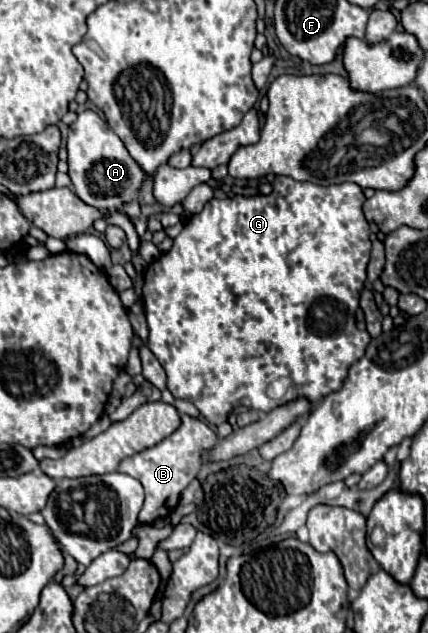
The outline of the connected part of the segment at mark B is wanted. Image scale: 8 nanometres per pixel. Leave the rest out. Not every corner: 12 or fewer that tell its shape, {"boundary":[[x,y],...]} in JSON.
{"boundary":[[204,420],[120,462],[146,492],[140,524],[172,514],[218,436]]}

